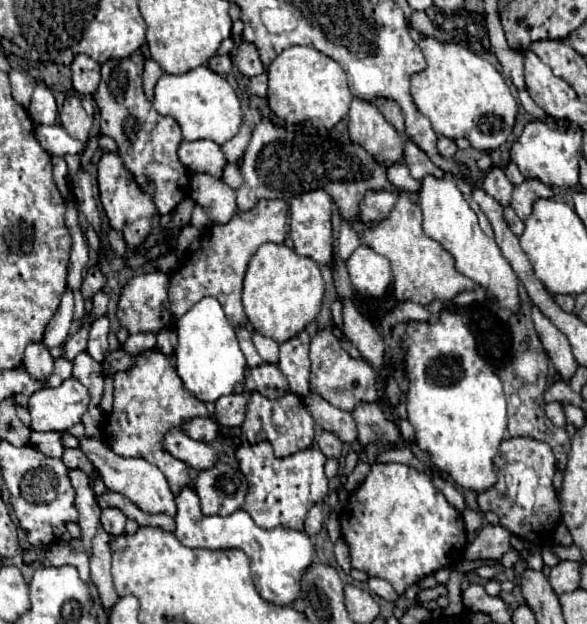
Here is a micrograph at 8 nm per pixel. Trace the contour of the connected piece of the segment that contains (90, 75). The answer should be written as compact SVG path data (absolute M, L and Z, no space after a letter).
M77 55L71 63L71 73L73 73L73 87L81 95L95 93L101 75L99 75L99 63L93 61L91 57Z

